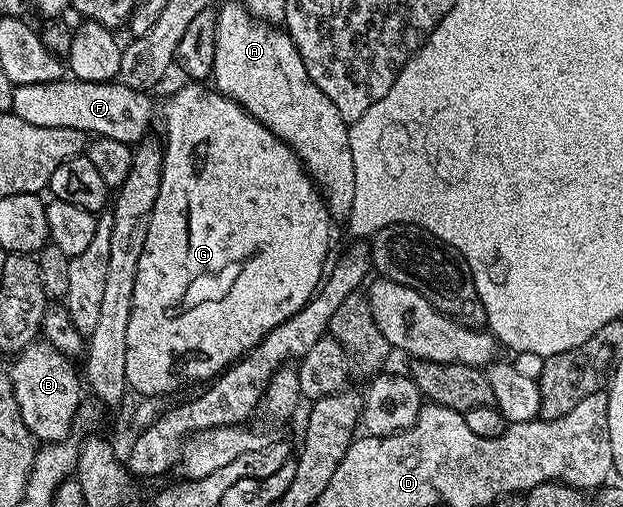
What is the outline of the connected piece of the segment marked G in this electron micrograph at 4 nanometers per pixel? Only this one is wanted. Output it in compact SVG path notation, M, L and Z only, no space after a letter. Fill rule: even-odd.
M185 83L178 93L173 93L165 101L165 106L160 106L159 113L165 116L165 141L163 140L163 171L161 172L161 182L159 183L159 197L155 199L153 213L149 217L147 227L147 243L143 243L143 255L139 255L139 269L135 271L135 293L133 295L133 306L131 307L131 319L127 323L127 375L125 380L128 388L133 389L145 399L161 399L164 393L173 393L177 389L180 381L203 381L217 377L224 372L231 364L240 360L245 354L252 351L254 347L275 327L279 327L287 319L291 319L296 312L299 312L305 304L312 300L323 281L323 274L326 272L325 256L329 253L329 224L331 218L329 210L325 208L325 199L321 195L320 189L313 183L313 178L305 171L305 166L293 153L293 149L287 143L283 143L275 136L270 129L263 127L261 123L248 113L239 103L235 103L231 98L225 97L217 92L216 88L205 83Z

